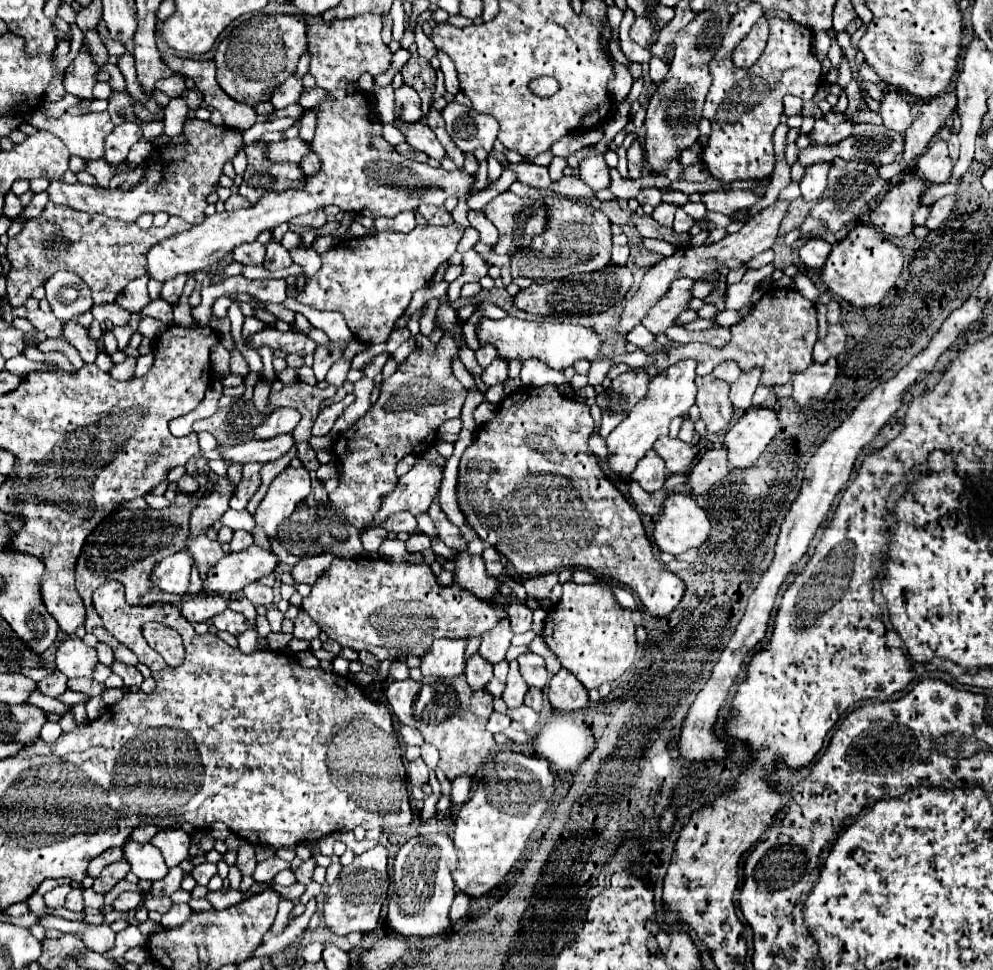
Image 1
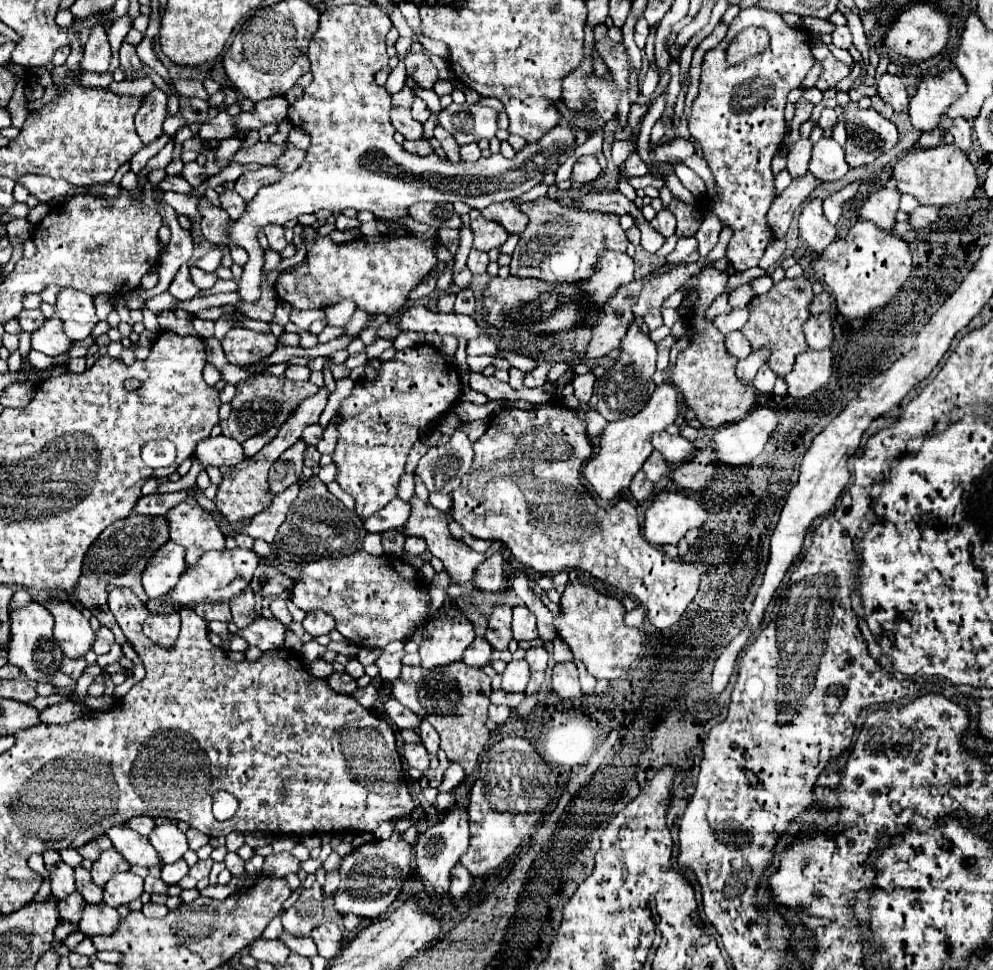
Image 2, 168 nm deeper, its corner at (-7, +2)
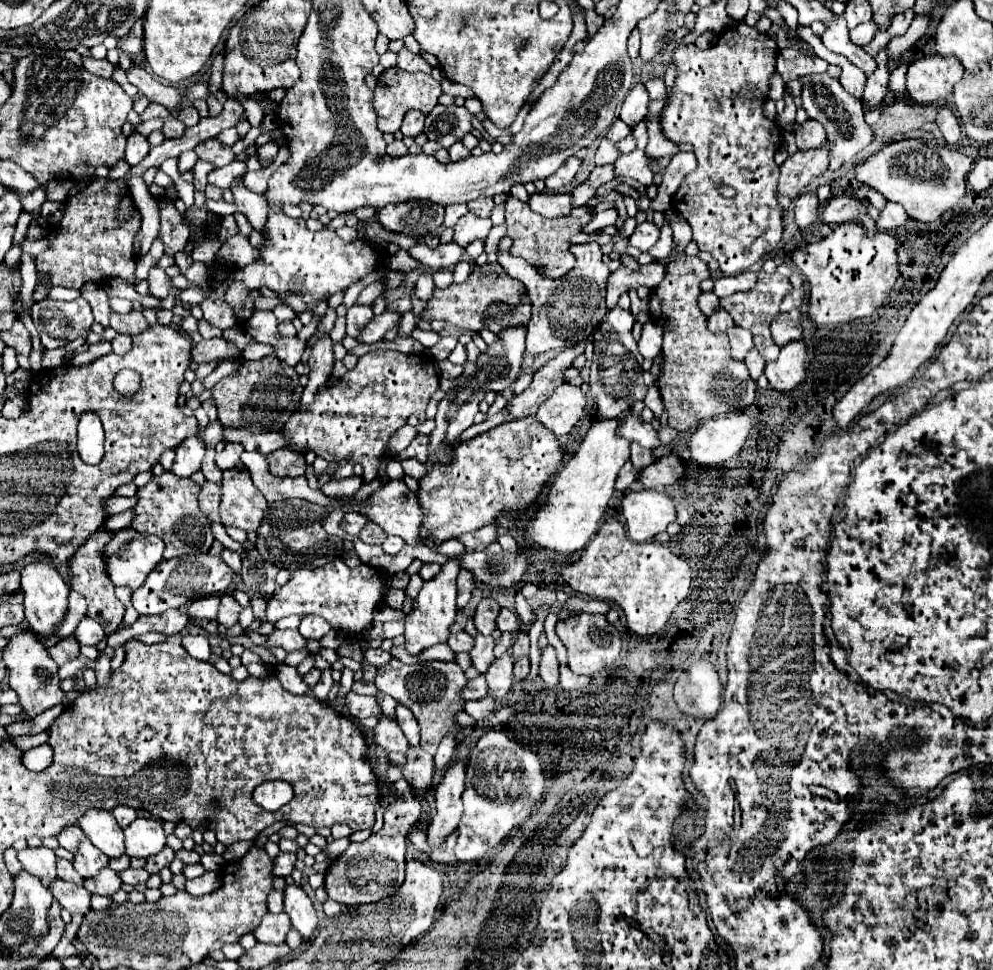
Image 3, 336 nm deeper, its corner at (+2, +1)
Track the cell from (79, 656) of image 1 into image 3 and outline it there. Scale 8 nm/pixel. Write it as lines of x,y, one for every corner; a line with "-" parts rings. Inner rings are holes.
40,559
40,561
26,561
22,569
22,593
24,593
24,605
26,605
26,621
30,627
48,637
52,635
54,625
58,625
68,609
68,585
64,583
62,575
56,571
54,563
50,559

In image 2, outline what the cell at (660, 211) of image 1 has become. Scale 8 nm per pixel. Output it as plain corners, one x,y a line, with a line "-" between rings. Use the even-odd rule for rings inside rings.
661,210
661,212
651,220
651,226
653,226
655,230
659,230
665,238
669,238
671,234
675,234
677,220
675,220
675,216
673,216
669,210

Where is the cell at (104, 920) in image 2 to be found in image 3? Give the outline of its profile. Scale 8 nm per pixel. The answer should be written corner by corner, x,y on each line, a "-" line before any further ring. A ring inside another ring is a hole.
54,879
50,885
50,893
70,913
86,915
90,911
90,893
86,893
86,889
80,885
74,885
62,879

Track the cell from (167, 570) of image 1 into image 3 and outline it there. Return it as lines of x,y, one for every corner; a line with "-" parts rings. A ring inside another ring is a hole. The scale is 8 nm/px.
124,527
124,529
114,533
114,537
104,545
100,555
104,559
104,571
106,571
108,579
116,587
124,585
124,587
130,587
134,591
134,589
142,587
150,569
154,569
154,565
158,565
158,561
162,561
162,549
164,549
164,543
158,537
138,533
132,527

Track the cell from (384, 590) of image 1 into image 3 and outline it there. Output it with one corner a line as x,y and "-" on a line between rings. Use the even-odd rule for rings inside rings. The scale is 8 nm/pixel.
334,559
318,569
300,569
292,575
292,579
274,593
268,601
268,621
276,623
286,615
320,615
324,617
336,631
346,633
362,633
372,623
372,611
384,597
384,583
380,573
370,565
360,565
350,569
342,559

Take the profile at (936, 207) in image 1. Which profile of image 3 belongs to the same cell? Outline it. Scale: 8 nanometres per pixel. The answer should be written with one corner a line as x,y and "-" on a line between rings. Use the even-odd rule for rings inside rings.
886,203
884,209
880,211
880,217
876,219
876,229
878,231
890,231
890,229
898,229
900,225
904,225
908,221
904,209
898,203

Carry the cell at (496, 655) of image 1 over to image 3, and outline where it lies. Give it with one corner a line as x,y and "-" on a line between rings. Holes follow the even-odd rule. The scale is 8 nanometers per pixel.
482,599
478,603
476,613
474,613
474,625
476,625
478,633
492,635
492,631
496,629
498,611
500,611
500,605
494,599

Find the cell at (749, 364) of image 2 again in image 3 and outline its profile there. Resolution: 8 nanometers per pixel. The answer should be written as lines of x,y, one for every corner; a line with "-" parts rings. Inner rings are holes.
730,327
728,331
728,337
730,337
730,345
732,345
732,357
742,361
746,357
746,353
754,347
754,341
752,341
752,335
748,329
742,329
742,327

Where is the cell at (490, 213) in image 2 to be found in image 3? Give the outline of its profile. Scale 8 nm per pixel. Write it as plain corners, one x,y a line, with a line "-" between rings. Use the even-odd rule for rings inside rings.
482,197
482,199
474,199
474,201
468,201
468,207
474,215
478,217
490,217
490,211
494,207
494,201
490,197

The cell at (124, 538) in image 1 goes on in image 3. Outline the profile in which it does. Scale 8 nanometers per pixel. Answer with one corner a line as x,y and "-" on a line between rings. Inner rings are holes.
98,531
94,535
90,535
86,539
86,543
82,543
78,547
78,551
74,553
74,557
70,559
70,585
74,591
78,591
86,603
88,603
88,611
86,615
94,621
98,621
104,629
104,633
114,633
122,621
124,615
124,605
122,601
116,599
114,595
114,585
110,585
104,569
102,569
102,557
98,557
98,553
102,551
102,545
106,545
106,541
110,541
110,531

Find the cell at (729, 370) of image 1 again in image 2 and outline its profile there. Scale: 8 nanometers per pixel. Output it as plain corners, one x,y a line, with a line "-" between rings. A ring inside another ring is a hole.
731,332
725,336
725,346
727,346
727,352
729,356
737,358
737,360
743,360
745,356
751,354
751,346
747,344
747,340
743,338
741,332

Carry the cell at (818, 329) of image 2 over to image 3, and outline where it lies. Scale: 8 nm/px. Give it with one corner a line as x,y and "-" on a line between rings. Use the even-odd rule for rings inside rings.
790,309
786,313
778,313
778,317
774,317
774,321
770,323
770,333
772,333
772,341
778,347
786,345
786,341
802,339
800,311
798,309

